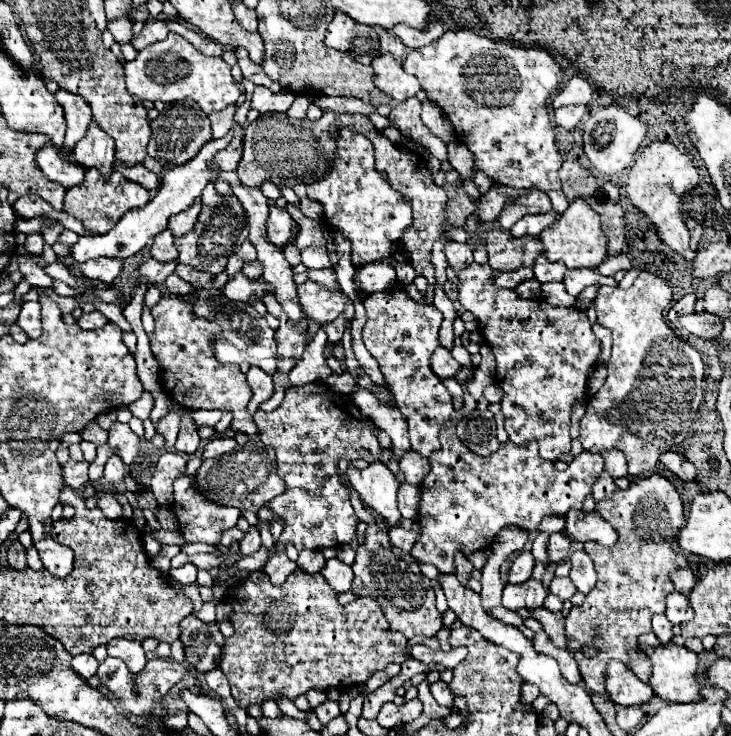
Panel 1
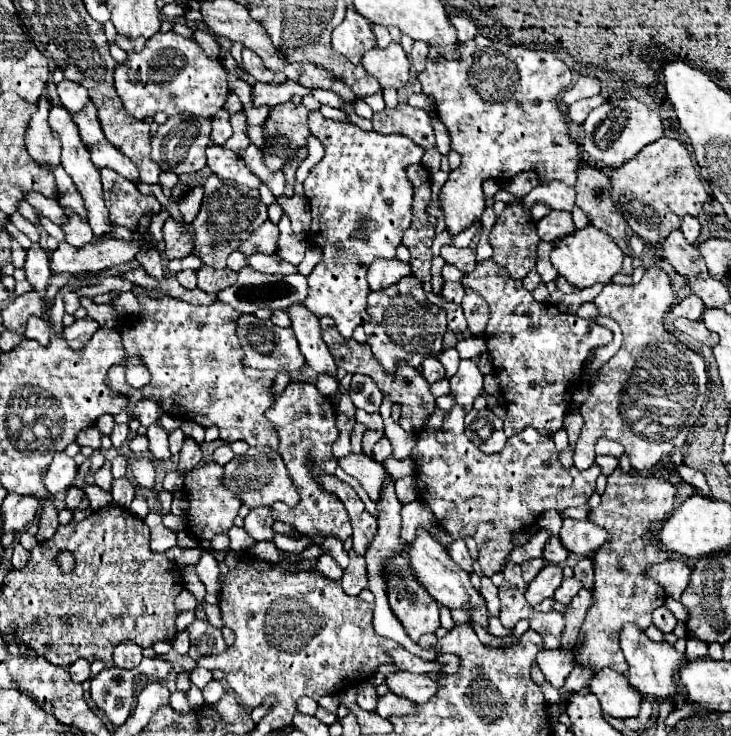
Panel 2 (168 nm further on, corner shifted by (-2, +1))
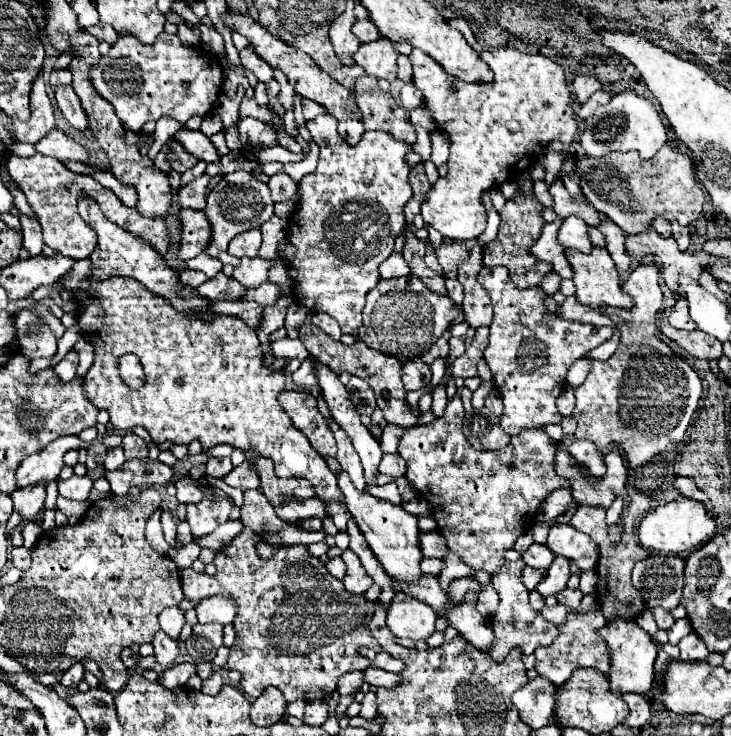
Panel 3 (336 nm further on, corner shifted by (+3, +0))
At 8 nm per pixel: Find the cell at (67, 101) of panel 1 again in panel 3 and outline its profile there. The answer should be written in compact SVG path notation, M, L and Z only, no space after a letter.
M61 69L61 71L53 71L51 73L51 87L65 87L65 85L71 85L71 75L67 69Z

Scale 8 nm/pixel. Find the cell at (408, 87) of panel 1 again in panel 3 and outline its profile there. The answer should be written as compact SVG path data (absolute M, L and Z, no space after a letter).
M385 37L361 45L359 51L353 55L355 63L361 65L367 75L375 75L377 79L387 79L387 81L397 79L397 57L399 53L393 41Z

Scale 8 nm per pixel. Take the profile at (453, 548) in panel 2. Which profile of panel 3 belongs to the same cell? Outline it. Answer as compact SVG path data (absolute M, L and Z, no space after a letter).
M423 533L421 551L425 557L437 557L437 559L445 559L451 553L445 539L439 533Z

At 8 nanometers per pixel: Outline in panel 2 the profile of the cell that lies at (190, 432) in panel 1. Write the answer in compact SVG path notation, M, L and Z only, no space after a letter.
M184 440L182 452L180 452L180 464L178 464L178 474L180 478L186 478L186 474L198 466L202 454L200 454L200 446L194 440Z

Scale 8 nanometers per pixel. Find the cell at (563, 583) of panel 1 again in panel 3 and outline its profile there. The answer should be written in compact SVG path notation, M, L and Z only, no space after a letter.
M567 587L561 593L557 593L557 601L563 603L563 605L567 605L567 607L571 607L571 609L577 609L579 603L581 603L581 599L583 599L581 589L569 589Z

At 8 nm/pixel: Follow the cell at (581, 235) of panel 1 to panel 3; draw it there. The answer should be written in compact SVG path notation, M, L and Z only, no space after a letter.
M593 247L589 253L567 249L565 255L567 255L567 261L571 263L571 269L573 269L571 281L575 283L575 297L579 303L589 305L589 307L613 305L613 307L623 307L623 309L629 309L633 305L633 299L621 291L617 267L605 247Z

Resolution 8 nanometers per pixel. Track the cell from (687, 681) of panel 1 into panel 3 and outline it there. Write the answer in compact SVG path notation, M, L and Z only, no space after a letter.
M615 619L613 623L607 623L601 629L601 637L605 639L609 651L611 651L611 691L615 695L625 695L625 693L637 693L637 695L647 695L649 689L653 687L653 661L657 657L657 645L653 639L637 625L629 623L625 619Z

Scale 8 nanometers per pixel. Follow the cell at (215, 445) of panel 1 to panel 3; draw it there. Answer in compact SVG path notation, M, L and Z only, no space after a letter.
M211 457L207 461L207 475L211 475L211 477L223 477L231 469L233 469L233 463L231 463L229 457L221 457L221 459L219 457Z

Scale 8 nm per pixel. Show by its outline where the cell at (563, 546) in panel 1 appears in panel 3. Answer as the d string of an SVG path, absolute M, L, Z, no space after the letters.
M533 543L525 553L523 553L523 561L529 565L529 567L535 567L535 569L547 569L549 563L553 563L555 555L553 551L547 547L547 545L539 545L539 543Z

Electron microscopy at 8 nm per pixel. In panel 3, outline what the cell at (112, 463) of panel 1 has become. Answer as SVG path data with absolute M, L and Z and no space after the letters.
M111 447L111 449L107 449L107 459L105 459L105 463L103 463L107 471L119 469L123 463L125 463L125 455L123 455L123 449L121 449L121 447Z

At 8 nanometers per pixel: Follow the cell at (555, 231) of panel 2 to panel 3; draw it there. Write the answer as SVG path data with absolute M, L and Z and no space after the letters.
M573 215L563 219L557 233L557 241L563 247L573 247L577 251L591 251L591 241L587 237L587 223Z

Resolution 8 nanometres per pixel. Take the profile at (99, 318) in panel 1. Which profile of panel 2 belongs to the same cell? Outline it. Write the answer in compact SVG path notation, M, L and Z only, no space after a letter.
M86 316L82 320L76 320L72 326L64 328L64 338L68 342L70 348L76 348L76 350L82 350L82 346L86 346L86 342L92 338L92 334L100 328L100 324Z

